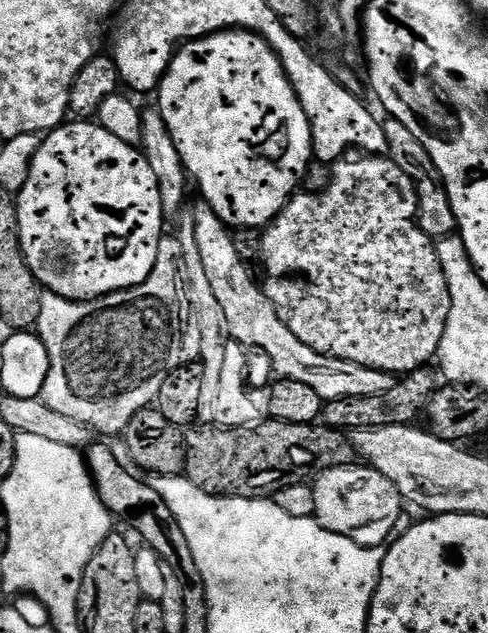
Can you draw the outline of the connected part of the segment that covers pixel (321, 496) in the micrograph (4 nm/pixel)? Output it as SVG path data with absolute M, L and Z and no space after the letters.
M354 465L325 471L317 476L312 489L315 493L315 518L331 533L348 535L373 545L378 540L388 540L398 530L397 522L401 519L401 507L403 508L401 495L395 485L383 477L383 473L371 466Z

